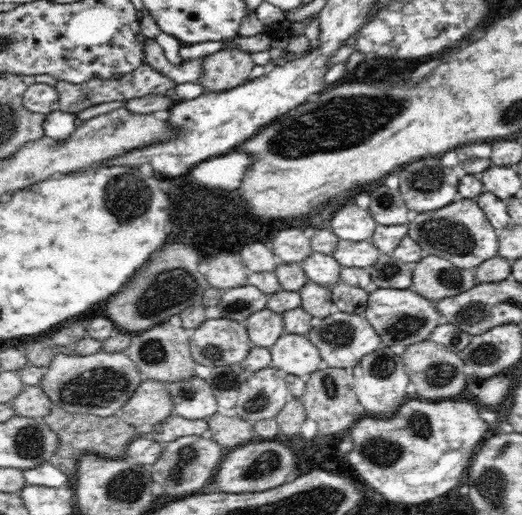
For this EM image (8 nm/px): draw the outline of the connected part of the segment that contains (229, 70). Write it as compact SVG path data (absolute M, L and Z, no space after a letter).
M234 47L223 49L203 57L201 76L195 83L203 87L203 93L231 90L247 82L253 66L249 53Z

